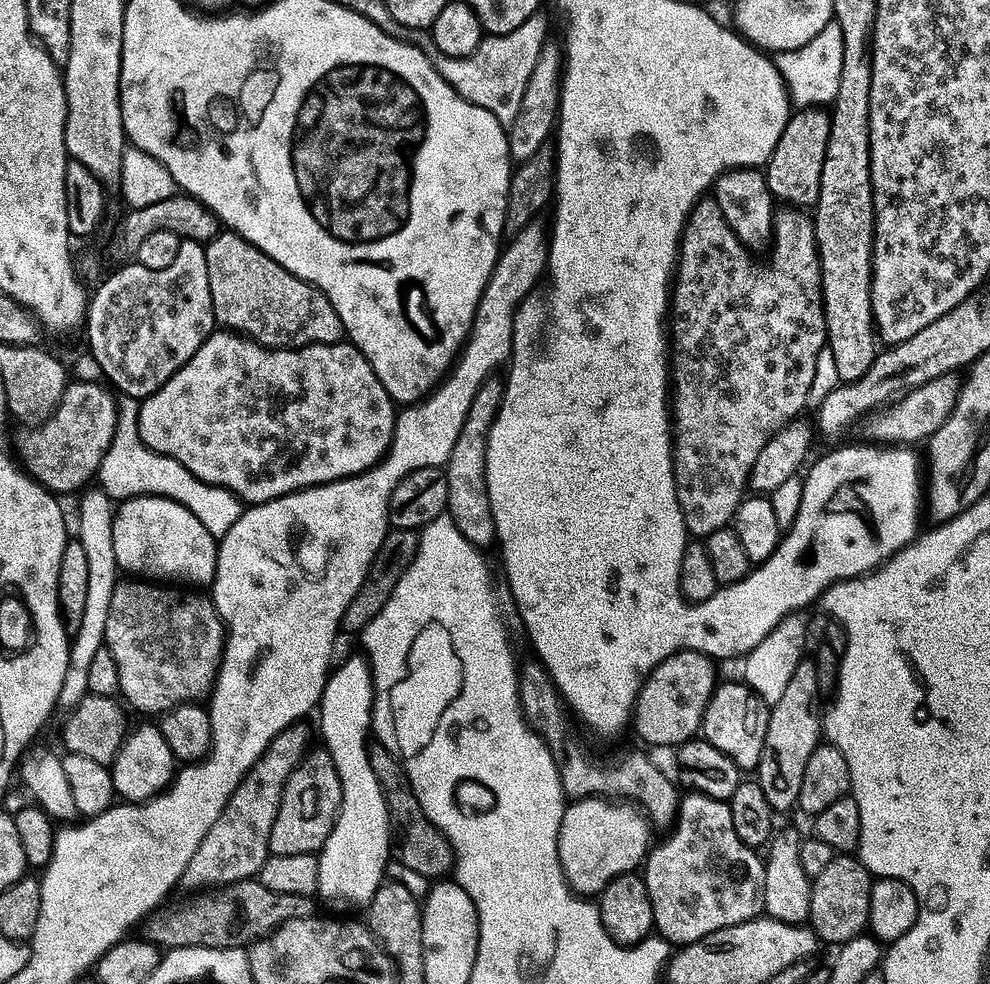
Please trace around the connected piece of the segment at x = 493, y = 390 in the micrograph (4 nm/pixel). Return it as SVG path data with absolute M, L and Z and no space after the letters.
M499 379L487 380L478 390L474 398L474 406L470 406L470 414L466 418L466 426L462 426L462 435L454 446L454 454L450 454L450 462L446 465L450 498L448 499L447 515L462 530L462 534L474 547L488 550L488 547L497 543L496 523L490 506L490 494L486 482L486 450L488 449L488 435L496 415L504 401L505 385Z

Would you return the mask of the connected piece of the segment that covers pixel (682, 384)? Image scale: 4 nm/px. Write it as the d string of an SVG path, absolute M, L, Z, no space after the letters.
M705 198L697 204L684 227L684 235L680 238L680 255L674 273L674 287L670 293L670 411L672 413L672 431L674 433L674 470L676 471L676 493L678 502L684 511L684 521L689 533L696 538L707 538L718 530L729 527L735 521L736 511L746 499L745 489L749 487L755 463L766 444L792 420L801 415L804 407L810 404L808 395L814 386L814 374L818 366L818 358L828 347L828 327L824 313L824 287L822 286L822 270L820 269L820 251L816 245L816 222L807 211L777 211L774 216L774 239L771 241L772 257L768 264L755 264L753 253L745 248L743 242L734 234L734 230L726 222L722 210L715 199Z

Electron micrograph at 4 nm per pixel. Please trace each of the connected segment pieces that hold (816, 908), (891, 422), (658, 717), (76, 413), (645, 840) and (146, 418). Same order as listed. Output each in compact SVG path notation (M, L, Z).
M837 855L835 860L830 862L830 866L814 879L810 902L810 927L825 945L839 946L869 931L873 885L872 873L866 870L864 863L855 855Z
M951 374L931 380L916 388L913 392L895 401L891 406L885 407L879 414L872 414L863 421L865 441L876 446L917 446L931 440L950 418L960 401L962 380L959 375Z
M678 652L668 660L663 660L648 676L648 681L642 686L640 697L636 700L634 709L634 729L652 748L679 749L687 740L695 740L701 735L704 727L704 715L710 706L710 698L718 687L716 668L712 657L703 652Z
M72 382L47 421L39 426L20 428L20 437L14 440L14 452L23 471L49 492L79 493L89 485L88 480L97 479L110 442L114 442L117 426L118 400L103 383Z
M608 798L569 803L558 834L558 854L573 892L585 898L596 898L614 878L635 873L647 861L654 844L652 835L654 829L647 815L631 803L613 802Z
M217 330L211 338L154 394L149 400L140 405L140 433L142 442L150 450L154 450L163 456L174 458L207 484L213 484L219 488L230 490L245 505L255 506L269 504L283 496L289 496L295 492L302 492L305 488L314 488L321 484L333 484L339 480L348 480L351 476L357 476L375 468L383 462L388 451L392 449L392 439L396 429L398 405L392 396L382 386L378 374L370 366L370 362L350 342L338 344L315 344L305 348L263 348L261 344L255 344L247 336L241 336L231 330Z

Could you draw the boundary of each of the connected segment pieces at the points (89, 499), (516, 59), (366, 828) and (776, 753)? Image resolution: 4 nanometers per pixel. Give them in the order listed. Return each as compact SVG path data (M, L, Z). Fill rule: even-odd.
M101 488L87 489L81 495L78 515L81 520L79 544L83 546L89 563L89 593L86 594L86 609L80 625L77 625L73 642L69 647L66 680L59 695L58 706L69 712L77 708L89 695L90 667L98 650L105 647L107 619L110 616L111 599L120 583L119 552L114 546L116 508L114 502ZM77 632L77 634L76 634Z
M537 14L505 36L488 36L478 46L475 54L468 58L440 56L435 61L441 78L466 102L485 108L498 122L510 126L518 117L522 100L534 74L539 56L545 48L548 36L548 20Z
M360 655L348 659L338 668L329 675L326 690L320 700L318 717L324 744L330 754L329 761L335 766L339 781L342 782L343 804L335 828L326 846L318 854L317 895L322 902L348 904L362 910L374 900L374 895L385 883L392 860L392 832L384 790L369 760L376 700L372 667Z
M804 658L799 664L798 668L796 668L796 672L794 672L794 677L790 681L786 692L784 693L780 702L771 707L771 718L770 718L770 727L767 730L766 734L766 745L765 749L762 752L762 760L759 763L759 766L756 771L756 781L762 786L763 794L766 796L766 800L770 803L772 811L777 814L783 814L783 812L788 812L792 808L793 810L799 805L799 800L801 796L802 784L804 784L804 774L806 772L806 767L808 766L808 762L810 758L812 758L812 754L814 754L815 750L821 745L822 735L823 735L823 715L822 708L820 712L820 699L822 699L822 693L820 691L820 679L818 678L817 666L813 659Z

